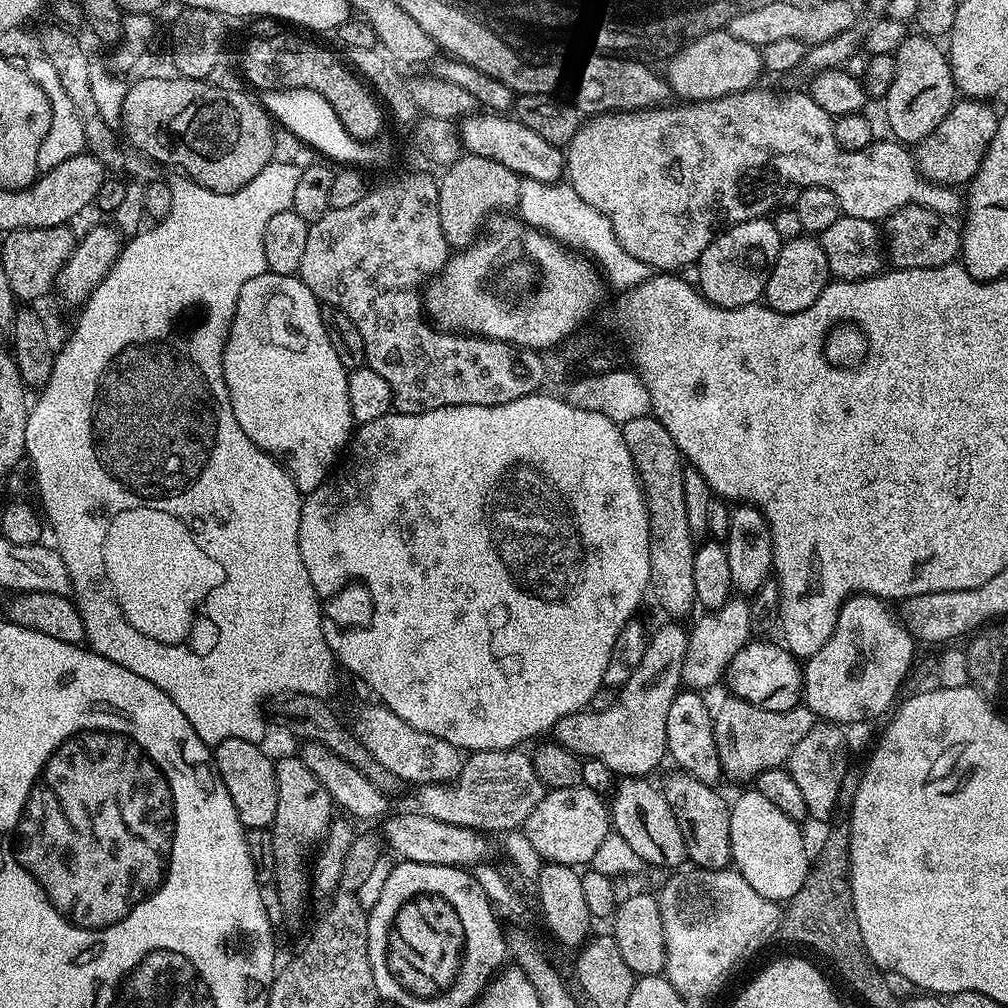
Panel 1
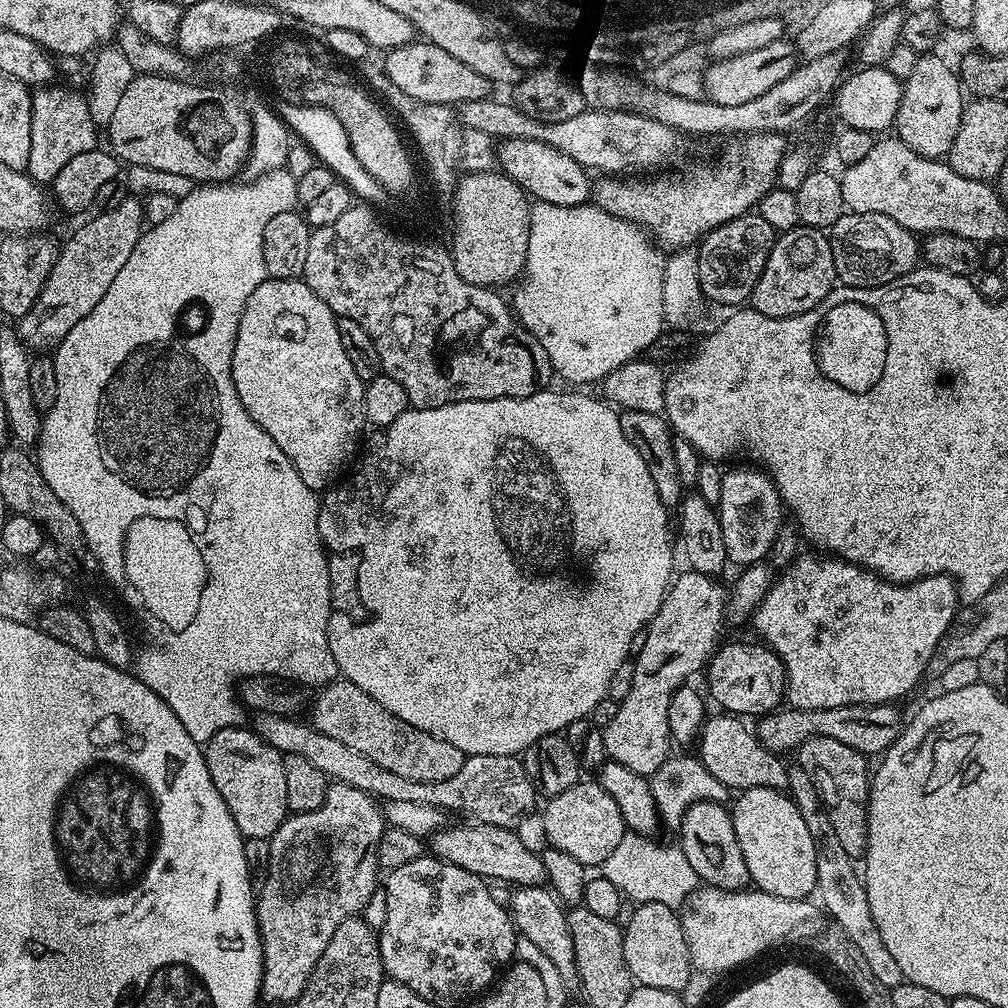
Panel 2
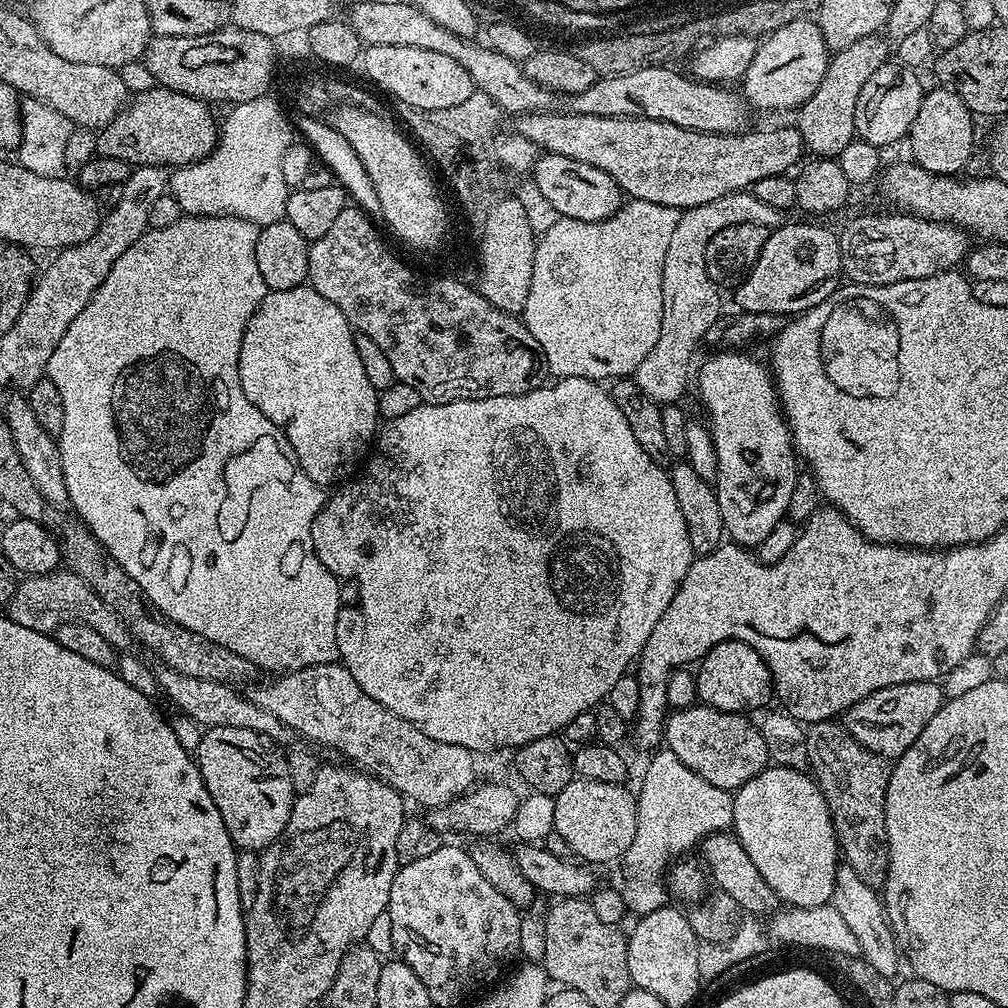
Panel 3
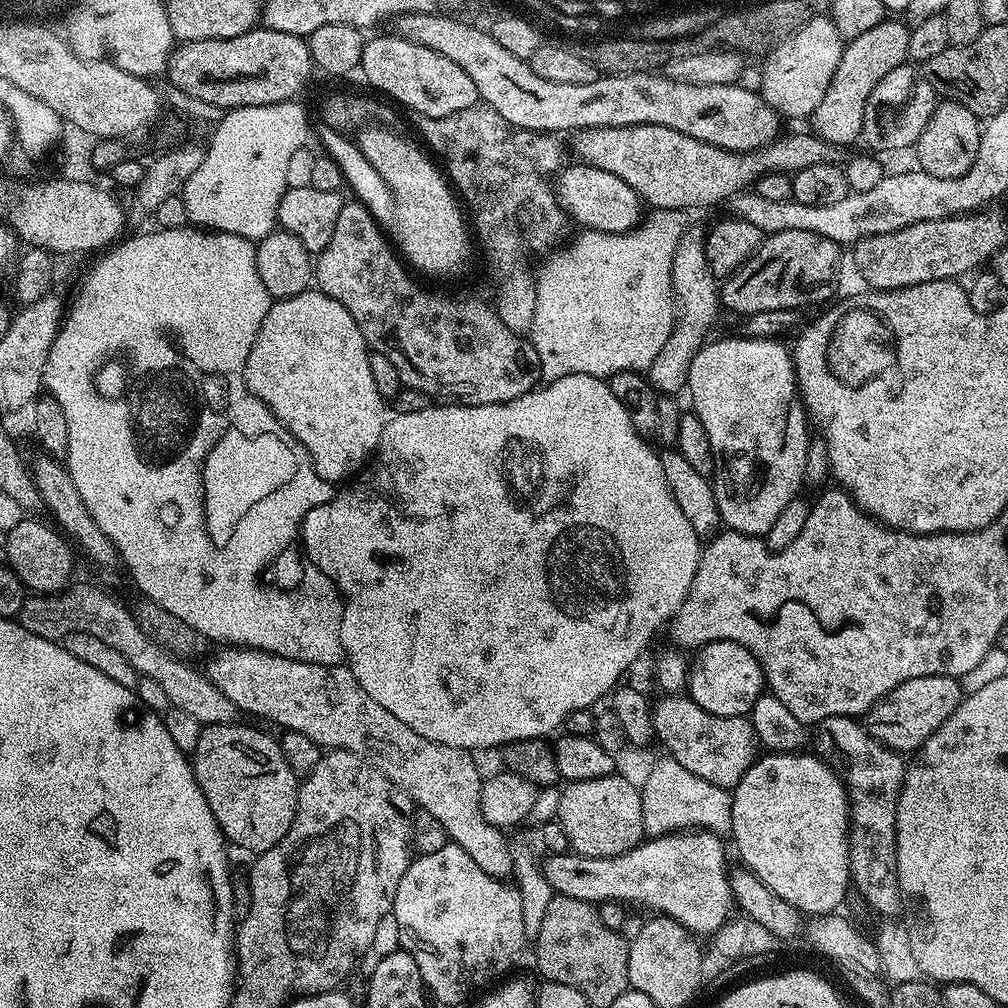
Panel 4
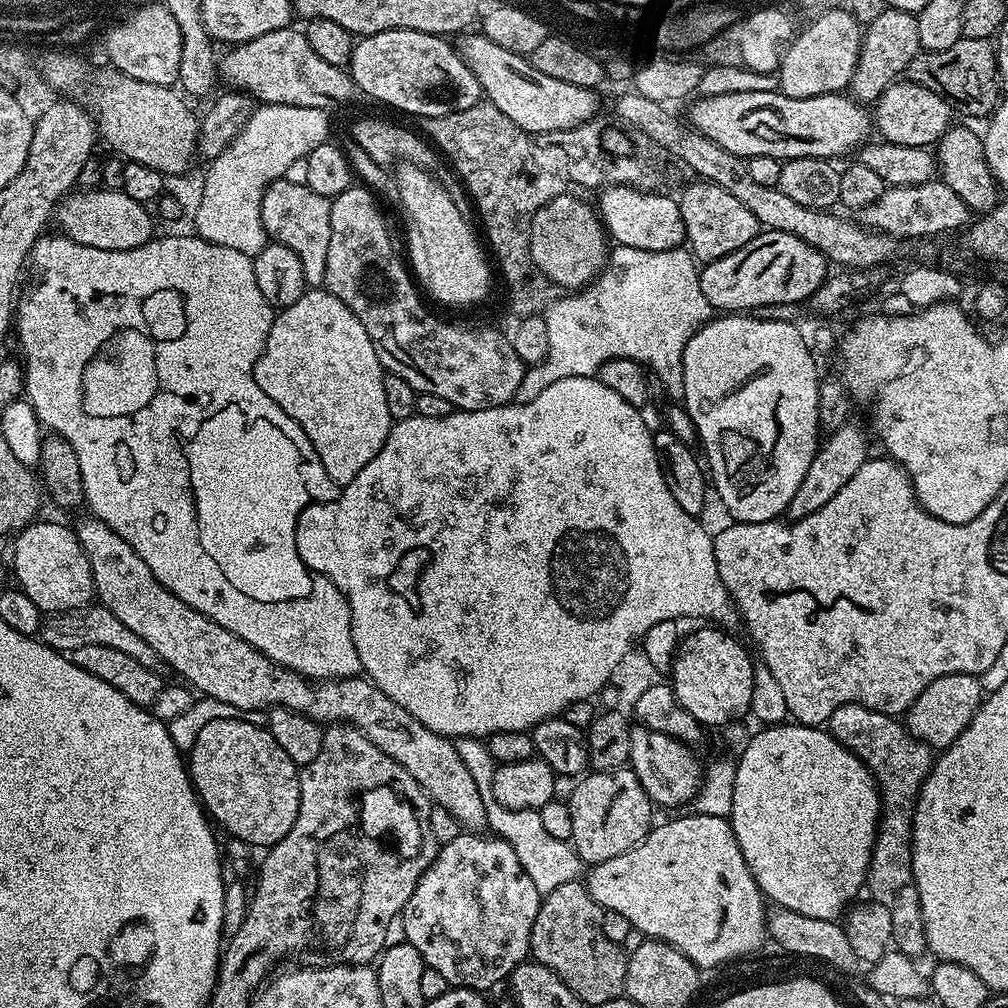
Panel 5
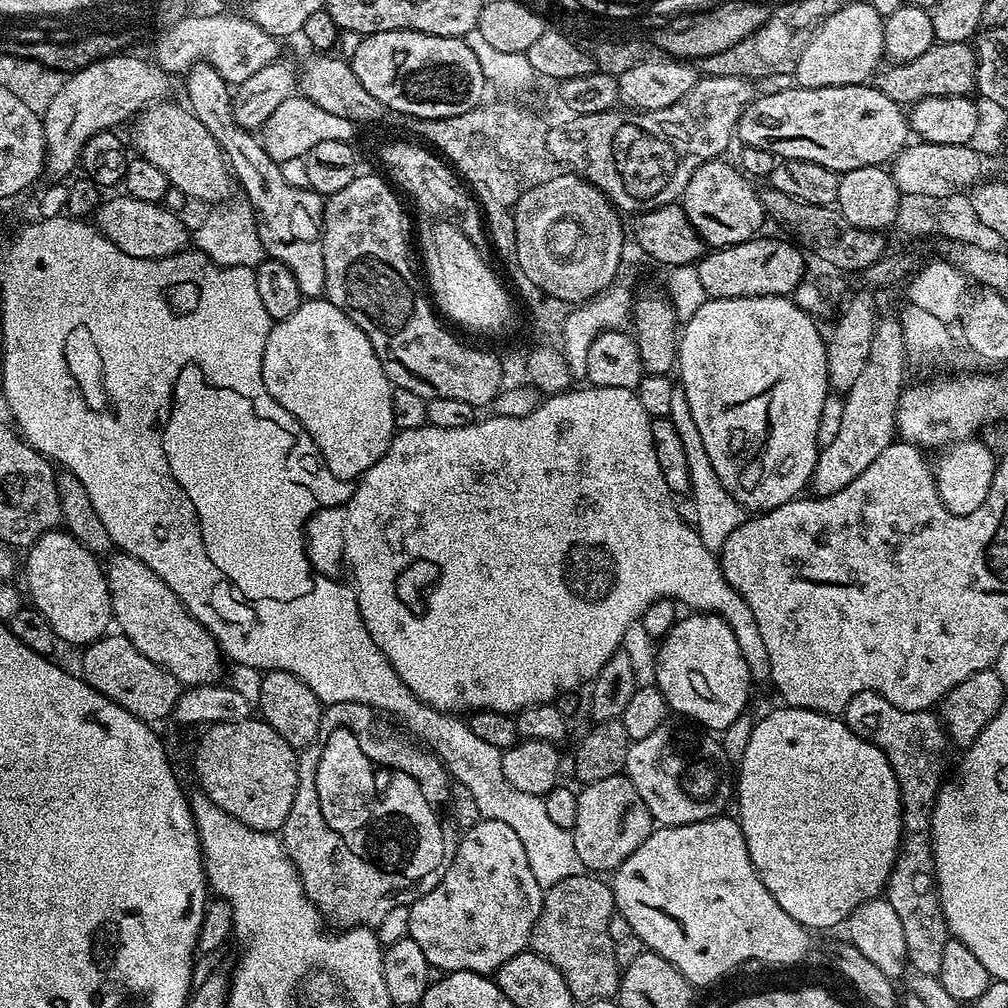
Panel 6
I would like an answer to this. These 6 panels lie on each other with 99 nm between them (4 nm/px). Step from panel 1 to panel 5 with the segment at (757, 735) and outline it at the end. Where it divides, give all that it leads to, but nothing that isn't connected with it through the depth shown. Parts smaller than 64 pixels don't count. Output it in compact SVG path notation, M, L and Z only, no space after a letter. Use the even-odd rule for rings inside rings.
M946 674L934 682L930 682L930 686L926 686L926 690L922 690L922 694L918 694L918 698L906 713L906 727L912 735L918 737L929 748L933 750L948 748L956 741L958 734L962 734L962 730L966 730L966 726L970 726L985 695L979 676Z

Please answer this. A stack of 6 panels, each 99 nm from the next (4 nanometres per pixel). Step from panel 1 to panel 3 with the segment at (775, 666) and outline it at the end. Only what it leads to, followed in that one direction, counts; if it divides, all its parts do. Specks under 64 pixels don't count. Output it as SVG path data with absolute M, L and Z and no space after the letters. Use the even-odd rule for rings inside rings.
M723 640L718 646L711 648L704 659L699 661L694 675L699 703L718 711L748 714L751 713L751 708L763 709L763 704L768 699L771 701L774 696L772 675L766 662L741 640Z

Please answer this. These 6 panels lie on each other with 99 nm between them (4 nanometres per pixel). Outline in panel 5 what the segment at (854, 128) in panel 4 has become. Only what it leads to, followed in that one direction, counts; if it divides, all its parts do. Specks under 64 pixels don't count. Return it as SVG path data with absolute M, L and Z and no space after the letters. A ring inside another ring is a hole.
M890 8L868 24L861 37L859 66L852 75L849 89L859 103L872 104L908 69L910 62L922 50L915 15Z

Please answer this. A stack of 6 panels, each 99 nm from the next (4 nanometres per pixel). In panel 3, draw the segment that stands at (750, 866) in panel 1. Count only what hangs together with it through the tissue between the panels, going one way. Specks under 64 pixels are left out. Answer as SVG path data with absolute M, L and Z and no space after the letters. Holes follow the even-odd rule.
M767 766L756 777L750 778L736 789L732 801L734 835L742 842L746 854L750 854L750 862L754 862L758 874L766 878L770 890L774 890L777 898L793 908L809 908L829 903L836 865L842 853L836 843L836 831L832 825L828 803L815 779L807 771Z

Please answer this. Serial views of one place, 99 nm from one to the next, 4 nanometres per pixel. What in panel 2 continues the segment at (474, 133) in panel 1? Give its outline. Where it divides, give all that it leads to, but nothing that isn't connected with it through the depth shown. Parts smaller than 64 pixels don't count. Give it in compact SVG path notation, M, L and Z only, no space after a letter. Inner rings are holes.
M530 138L499 141L498 168L519 188L523 188L529 197L535 198L541 204L554 206L587 204L594 192L593 181L591 179L588 181L589 169L574 162L570 154L554 150L554 146L546 146L546 142L534 142Z

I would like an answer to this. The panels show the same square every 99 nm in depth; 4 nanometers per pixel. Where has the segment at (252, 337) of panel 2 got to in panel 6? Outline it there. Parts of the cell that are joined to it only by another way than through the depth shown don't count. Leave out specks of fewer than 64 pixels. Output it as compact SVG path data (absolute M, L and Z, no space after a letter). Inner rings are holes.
M326 298L305 299L304 303L298 306L298 310L294 310L294 314L290 314L290 318L282 318L273 323L270 334L266 338L266 350L262 354L262 382L266 386L266 390L270 390L270 398L274 398L274 402L278 402L278 406L282 406L290 414L294 414L296 421L308 431L310 438L318 446L330 474L334 474L339 480L349 482L359 480L366 470L370 470L370 466L374 466L374 462L378 462L378 458L382 458L382 454L386 454L393 436L398 431L394 422L394 406L392 405L394 385L389 380L378 354L374 354L374 346L370 346L370 338L366 338L364 331L350 317L342 314L342 310L338 310L338 306L334 306Z

